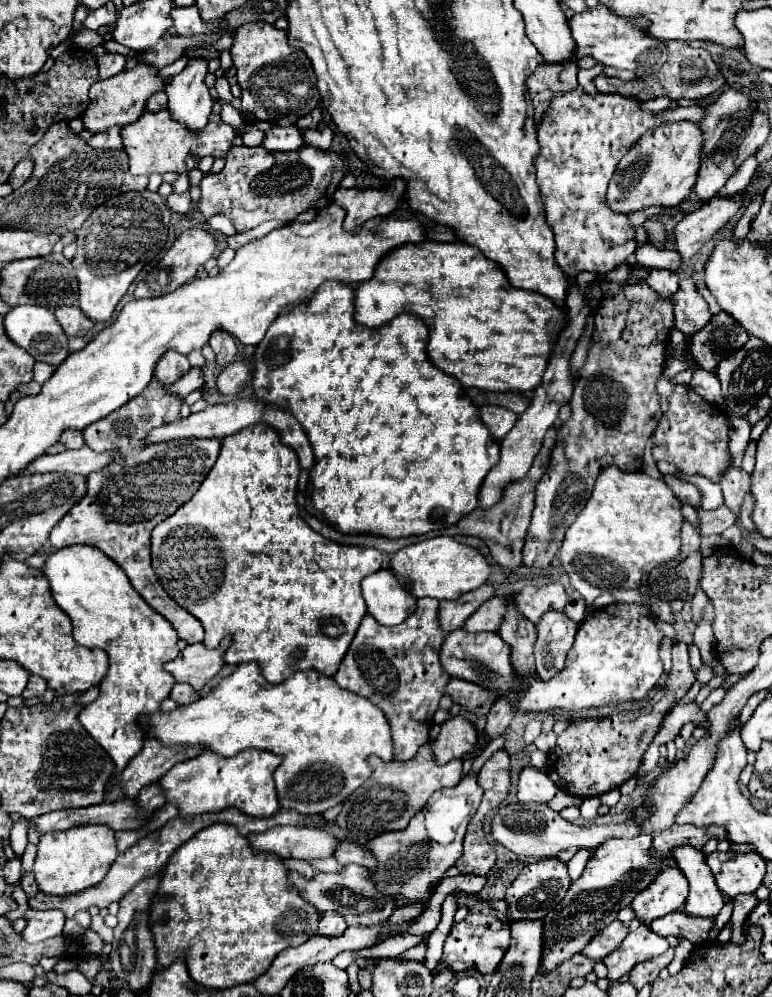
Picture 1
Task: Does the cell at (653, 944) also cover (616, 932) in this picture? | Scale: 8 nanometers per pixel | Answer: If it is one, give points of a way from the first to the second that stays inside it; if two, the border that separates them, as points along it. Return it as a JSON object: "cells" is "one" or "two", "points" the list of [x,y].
{"cells":"two","points":[[602,961],[608,954],[617,950],[618,946],[621,946],[621,943],[625,941],[629,932],[628,926]]}

